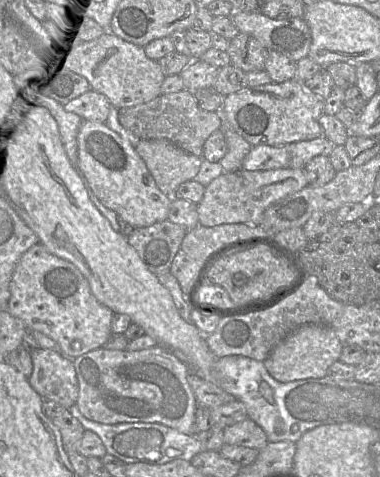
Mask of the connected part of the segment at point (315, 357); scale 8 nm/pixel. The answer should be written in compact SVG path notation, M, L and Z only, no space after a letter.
M306 324L282 340L263 362L269 374L278 382L319 379L328 375L332 364L340 359L343 344L330 326Z

